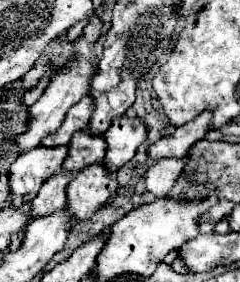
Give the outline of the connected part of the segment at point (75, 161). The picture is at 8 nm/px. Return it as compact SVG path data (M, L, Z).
M86 130L76 132L72 136L68 148L70 148L68 156L62 164L62 170L66 170L66 172L80 172L94 162L102 162L104 154L106 154L104 136L94 136Z

